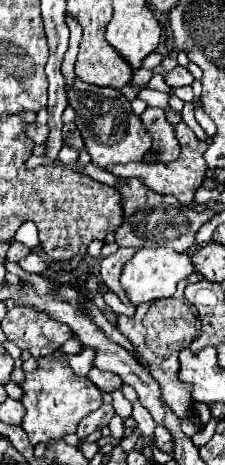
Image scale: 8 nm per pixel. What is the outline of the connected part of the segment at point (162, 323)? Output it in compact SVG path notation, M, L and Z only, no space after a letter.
M180 284L178 294L164 298L164 300L154 300L154 302L136 306L136 314L132 318L120 314L116 318L116 326L132 342L138 362L142 366L146 366L146 370L158 382L160 392L162 392L162 400L174 410L174 414L180 420L196 420L192 386L182 382L180 376L178 376L178 372L180 372L180 364L178 364L180 350L188 348L188 344L192 342L194 336L200 336L200 318L198 318L196 306L190 304L184 298L184 294L182 294L184 288L186 286Z

